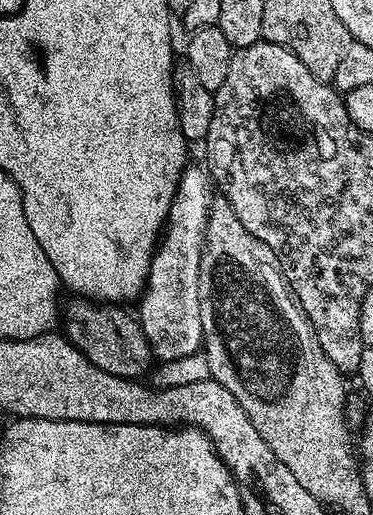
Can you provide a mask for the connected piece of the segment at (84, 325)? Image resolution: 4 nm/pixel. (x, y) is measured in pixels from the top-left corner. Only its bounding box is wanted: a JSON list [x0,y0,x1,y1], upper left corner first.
[62,298,153,378]

